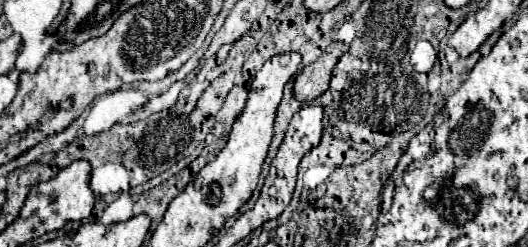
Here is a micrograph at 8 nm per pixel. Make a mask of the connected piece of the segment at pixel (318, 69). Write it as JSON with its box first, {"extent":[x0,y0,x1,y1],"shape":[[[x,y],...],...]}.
{"extent":[294,43,348,103],"shape":[[[330,43],[326,47],[326,51],[318,57],[318,61],[304,67],[302,73],[294,81],[294,99],[300,103],[308,103],[308,101],[314,101],[316,97],[320,97],[328,89],[332,69],[336,67],[338,59],[346,51],[348,51],[348,45]]]}

